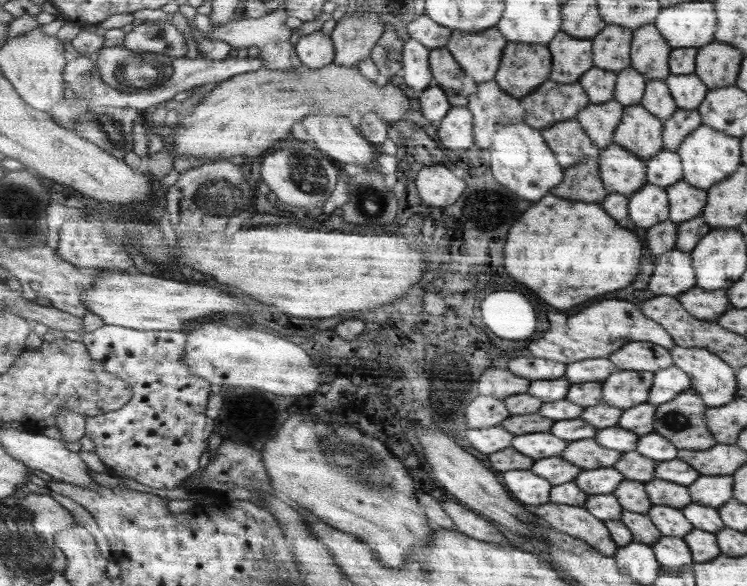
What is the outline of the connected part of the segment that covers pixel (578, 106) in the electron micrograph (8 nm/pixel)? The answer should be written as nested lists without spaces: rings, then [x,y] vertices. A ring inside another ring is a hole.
[[[552,79],[544,83],[540,92],[532,91],[520,101],[527,112],[526,123],[538,130],[573,120],[591,105],[587,91],[579,82],[560,84]]]

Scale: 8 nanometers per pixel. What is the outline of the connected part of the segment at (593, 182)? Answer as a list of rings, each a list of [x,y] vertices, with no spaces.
[[[584,159],[583,163],[569,167],[566,174],[568,176],[564,176],[564,184],[560,184],[560,188],[554,188],[552,194],[582,202],[600,202],[608,196],[600,180],[601,170],[598,170],[596,160]]]

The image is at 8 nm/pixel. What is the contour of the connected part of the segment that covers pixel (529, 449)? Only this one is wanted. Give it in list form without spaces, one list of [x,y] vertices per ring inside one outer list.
[[[536,432],[536,434],[514,436],[510,446],[524,456],[540,460],[540,458],[548,458],[548,456],[558,456],[566,448],[566,444],[568,444],[566,440],[560,440],[548,432]]]

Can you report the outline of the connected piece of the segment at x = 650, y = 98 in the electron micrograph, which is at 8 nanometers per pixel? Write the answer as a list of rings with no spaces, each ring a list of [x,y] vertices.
[[[648,80],[644,96],[639,103],[643,108],[661,120],[668,121],[677,110],[665,80]]]

